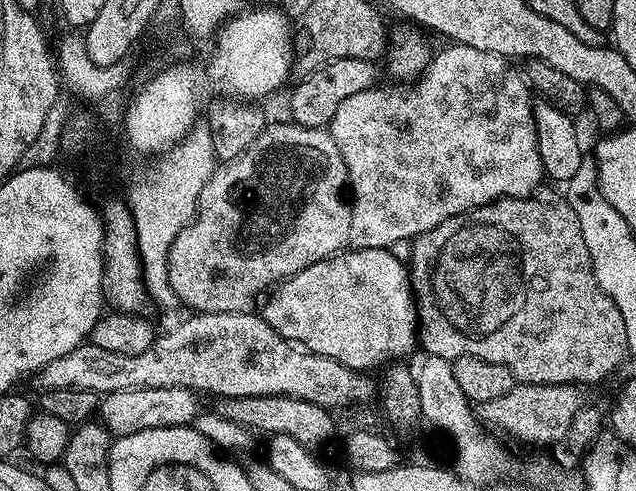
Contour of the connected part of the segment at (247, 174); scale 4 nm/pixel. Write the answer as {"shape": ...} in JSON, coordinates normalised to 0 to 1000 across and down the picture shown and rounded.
{"shape":[[[456,244],[429,246],[420,253],[404,285],[392,295],[388,308],[379,310],[369,324],[360,324],[341,336],[322,377],[313,413],[313,430],[303,456],[283,475],[269,505],[264,554],[267,576],[280,603],[280,613],[289,623],[302,623],[302,633],[314,640],[340,640],[341,635],[388,635],[396,629],[395,613],[415,595],[425,593],[434,578],[458,566],[467,554],[486,546],[486,538],[498,538],[505,530],[520,525],[535,515],[549,495],[549,448],[552,446],[552,415],[542,389],[547,385],[546,344],[542,326],[536,326],[536,310],[513,263],[480,261],[467,257]]]}

